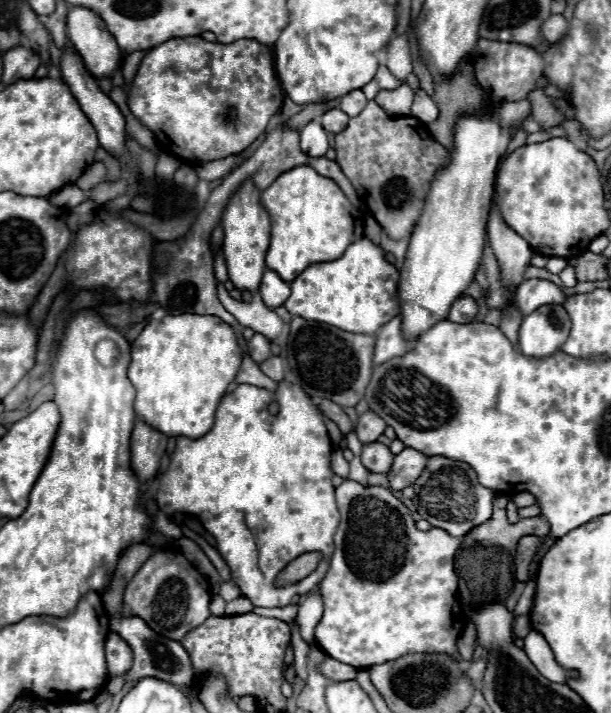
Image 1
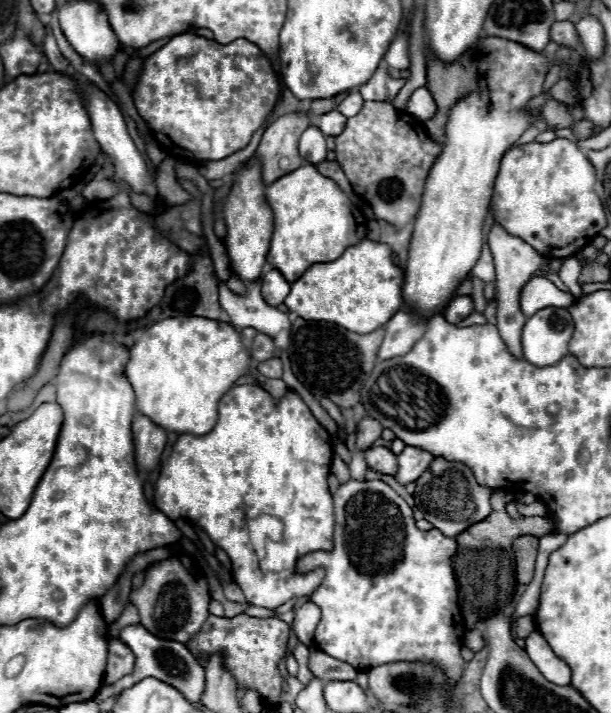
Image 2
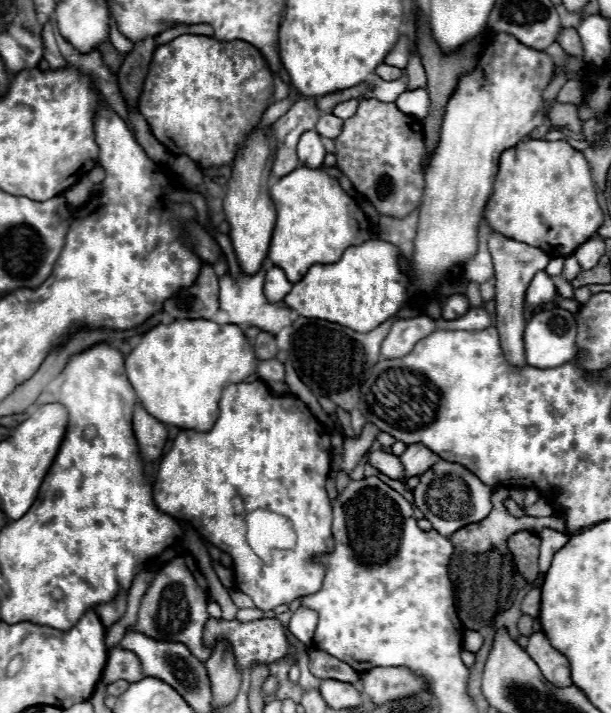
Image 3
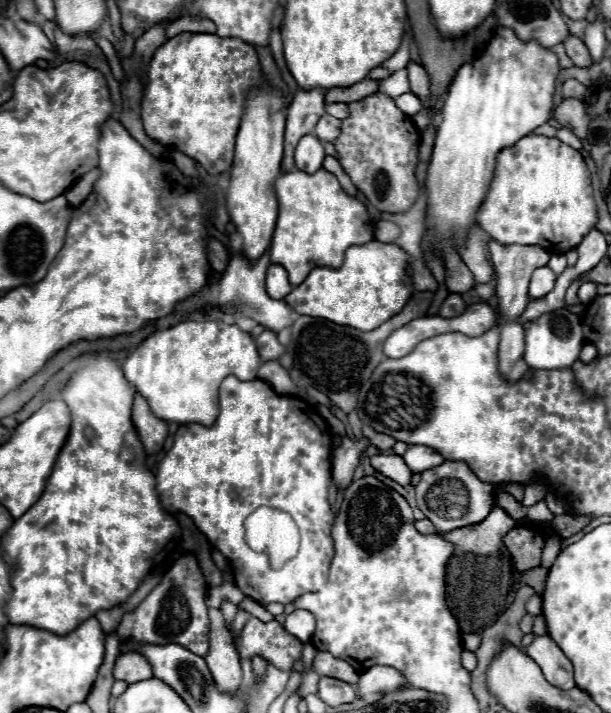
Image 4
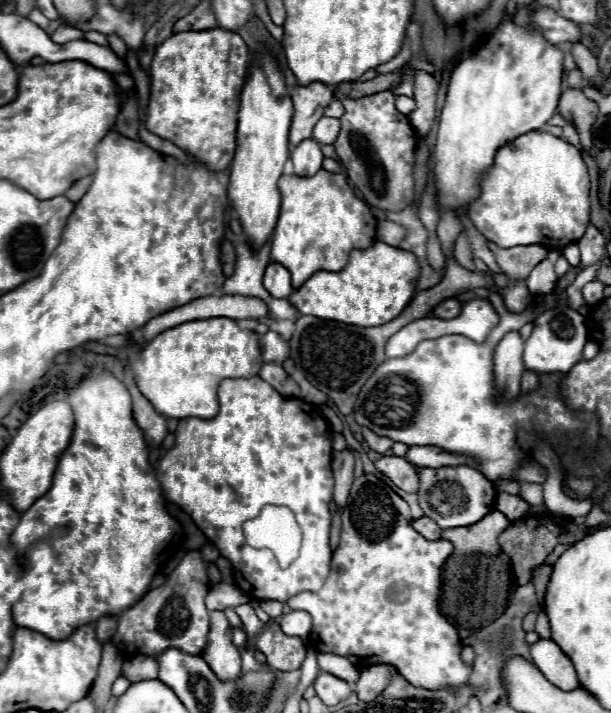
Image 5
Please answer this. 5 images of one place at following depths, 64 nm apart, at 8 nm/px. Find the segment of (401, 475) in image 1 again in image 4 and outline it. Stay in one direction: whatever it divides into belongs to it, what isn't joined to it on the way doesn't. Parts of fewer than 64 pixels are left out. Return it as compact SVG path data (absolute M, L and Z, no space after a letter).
M410 446L402 458L412 472L424 472L446 462L442 454L438 454L434 448L428 448L428 446Z

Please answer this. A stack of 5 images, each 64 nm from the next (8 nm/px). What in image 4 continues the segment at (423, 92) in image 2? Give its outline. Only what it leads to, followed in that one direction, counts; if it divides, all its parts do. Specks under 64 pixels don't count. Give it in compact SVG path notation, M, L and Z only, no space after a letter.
M402 94L402 96L398 96L398 98L396 98L396 106L398 106L404 114L408 114L408 116L414 116L414 114L418 114L418 112L422 110L422 102L420 102L420 98L414 96L414 94Z

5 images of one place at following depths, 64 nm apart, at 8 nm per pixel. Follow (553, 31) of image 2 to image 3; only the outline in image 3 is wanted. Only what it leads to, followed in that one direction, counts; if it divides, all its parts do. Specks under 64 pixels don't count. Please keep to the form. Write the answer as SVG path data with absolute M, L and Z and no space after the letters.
M564 28L558 36L558 44L570 54L570 56L576 56L576 58L584 58L584 50L582 50L582 42L580 42L580 36L574 28Z

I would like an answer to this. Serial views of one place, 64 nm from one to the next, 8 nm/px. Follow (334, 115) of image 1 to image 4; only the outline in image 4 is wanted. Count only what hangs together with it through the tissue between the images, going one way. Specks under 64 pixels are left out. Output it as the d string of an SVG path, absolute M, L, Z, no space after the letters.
M324 114L316 128L314 128L314 134L320 138L320 140L326 140L326 142L334 142L338 136L340 136L340 120L334 118L334 116L328 116Z

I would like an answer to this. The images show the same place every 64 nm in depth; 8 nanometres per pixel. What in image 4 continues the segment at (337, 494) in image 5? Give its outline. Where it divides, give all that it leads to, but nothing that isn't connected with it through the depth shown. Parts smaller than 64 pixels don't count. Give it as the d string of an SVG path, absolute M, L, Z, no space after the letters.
M344 438L342 446L332 452L332 476L334 476L334 484L338 490L346 490L348 484L352 482L352 474L358 466L360 454L364 452L368 444L370 442L366 438L356 440L356 442Z

